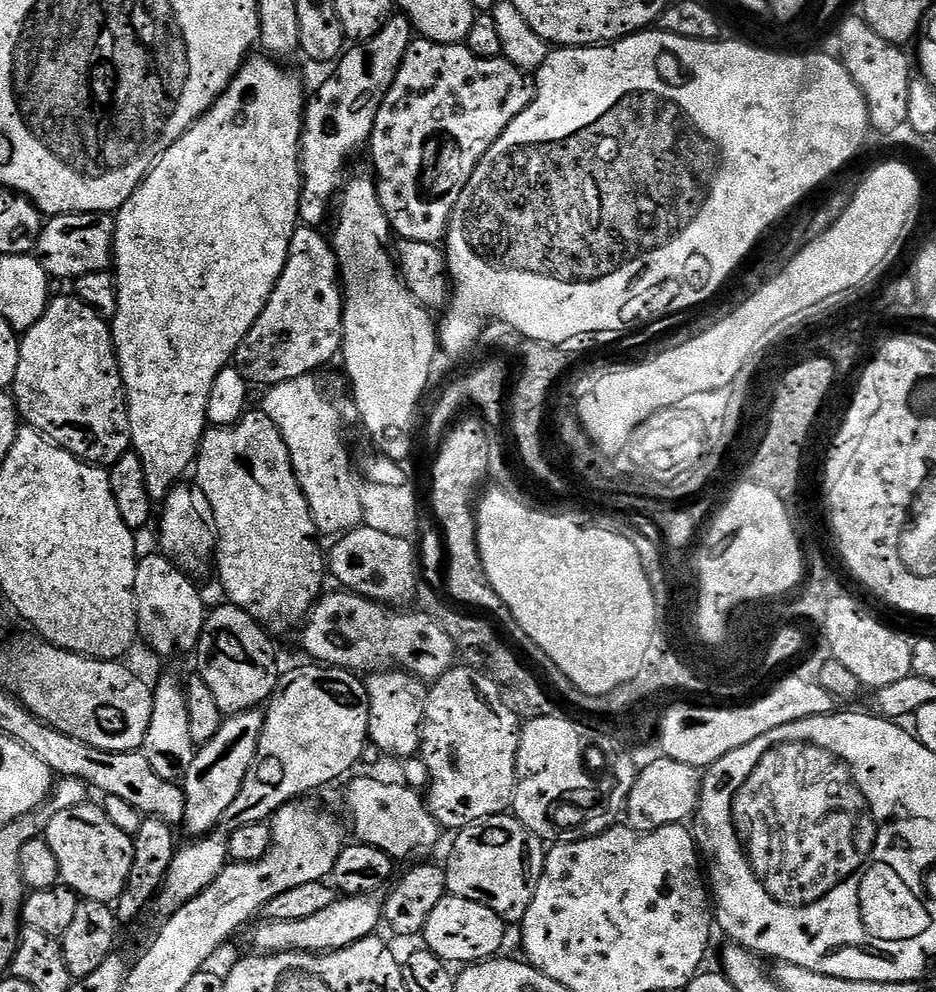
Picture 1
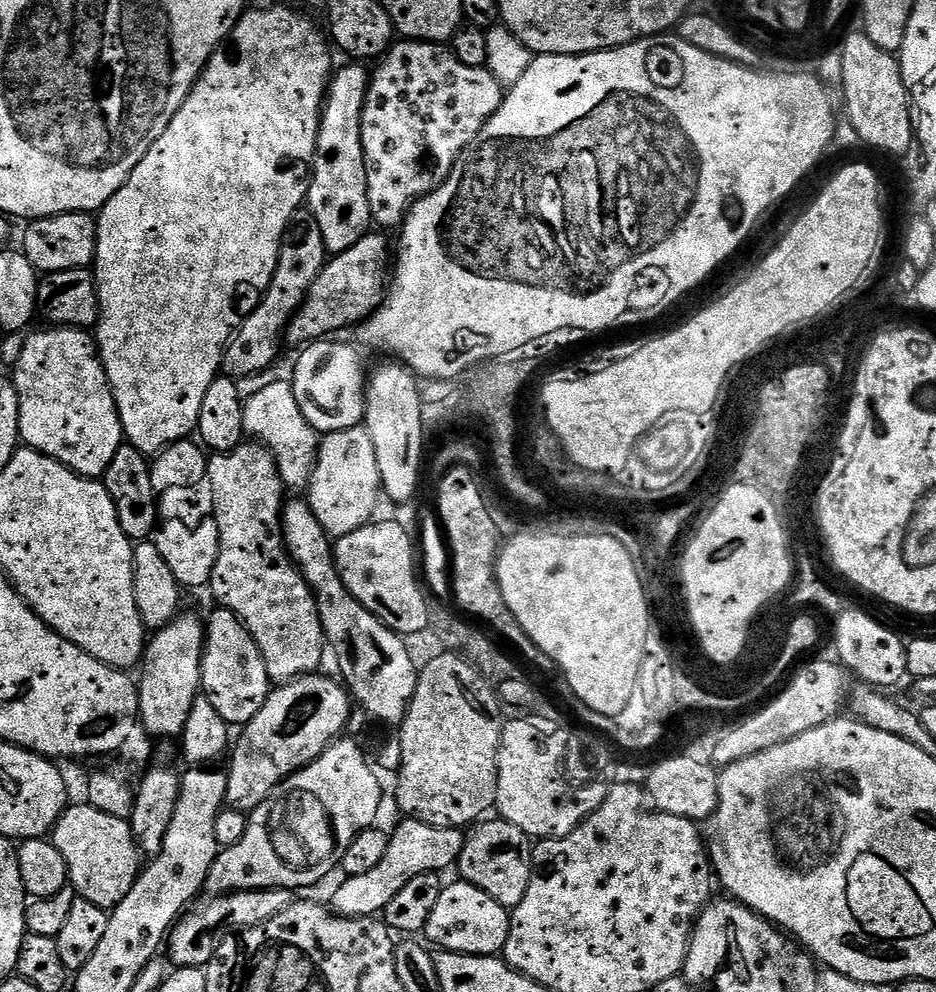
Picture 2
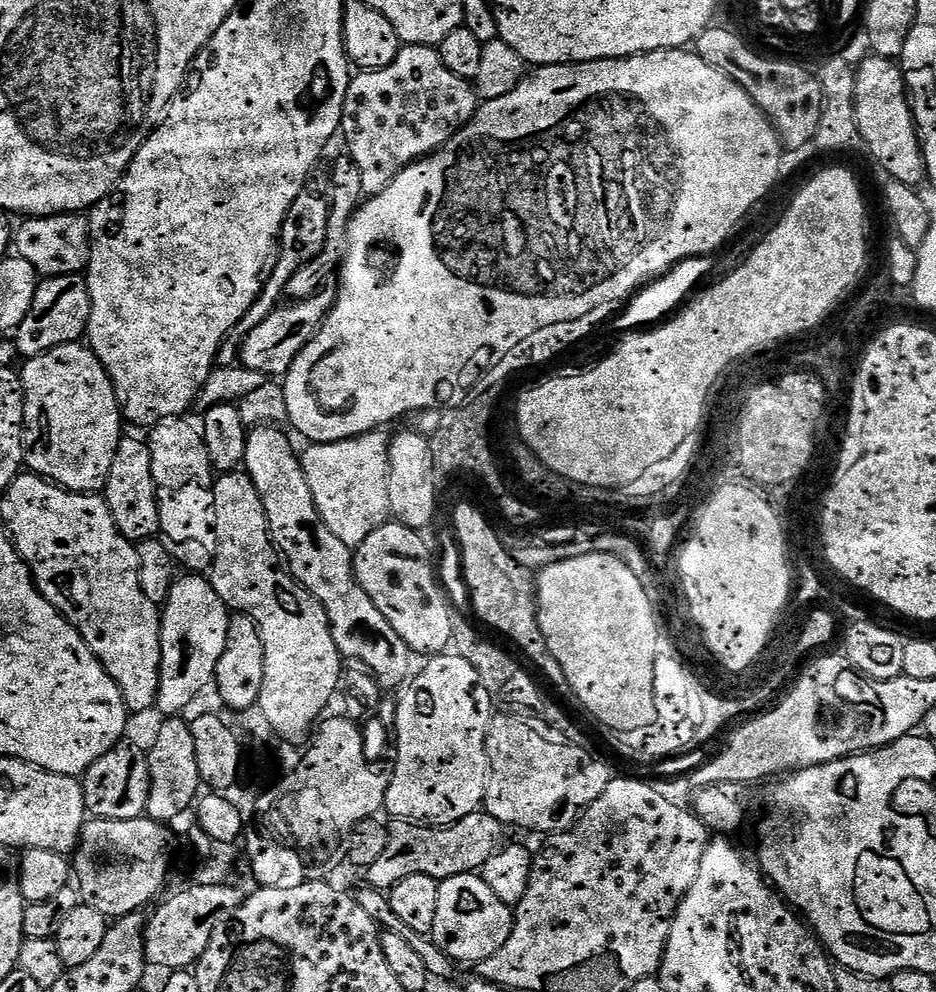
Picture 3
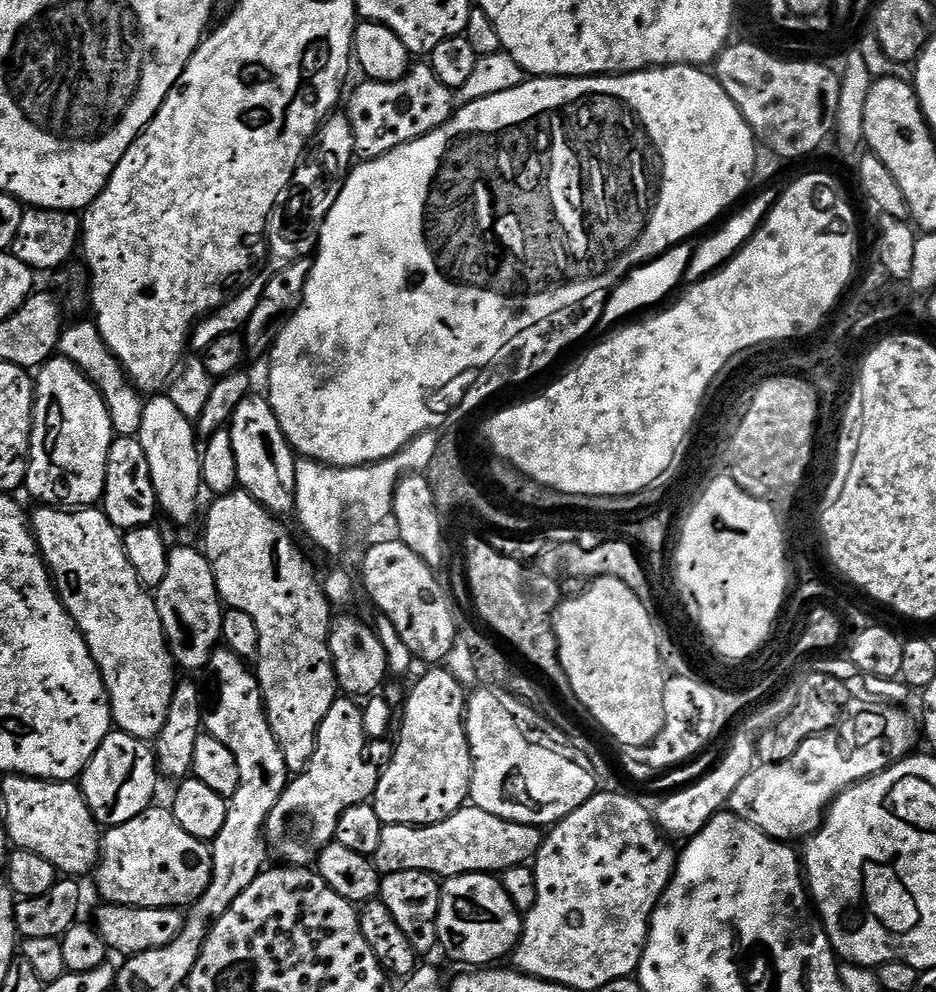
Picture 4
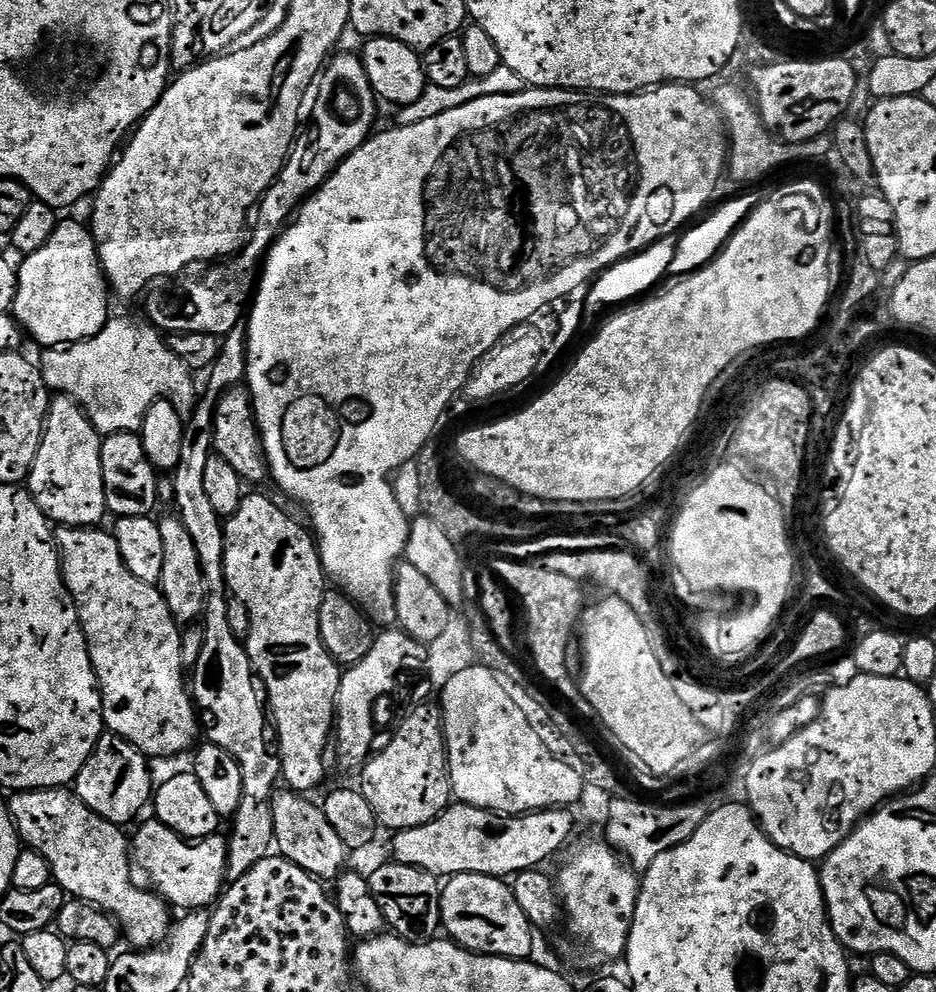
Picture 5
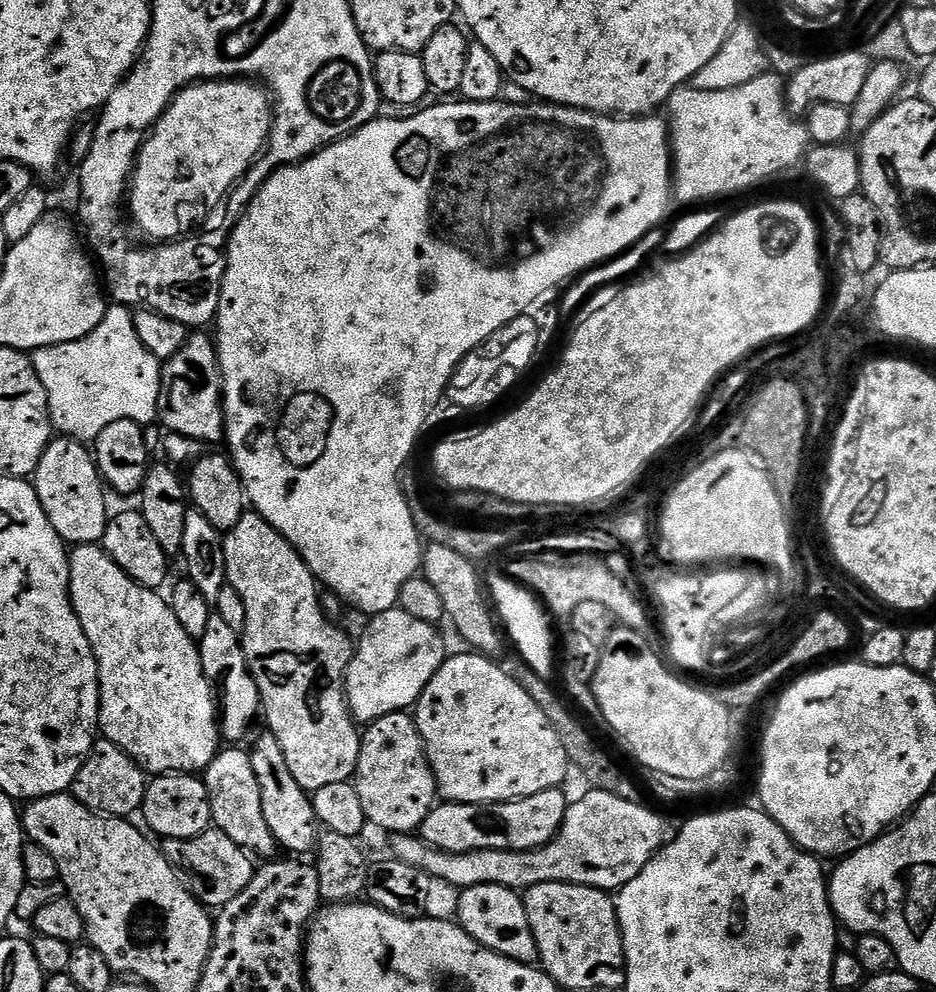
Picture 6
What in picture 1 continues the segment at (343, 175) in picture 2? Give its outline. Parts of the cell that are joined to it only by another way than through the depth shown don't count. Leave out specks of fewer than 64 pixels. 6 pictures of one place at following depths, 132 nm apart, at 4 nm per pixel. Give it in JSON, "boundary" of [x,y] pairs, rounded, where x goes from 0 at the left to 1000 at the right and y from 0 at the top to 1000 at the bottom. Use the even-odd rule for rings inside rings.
{"boundary":[[[429,14],[416,15],[415,21],[393,40],[377,43],[358,61],[355,74],[342,85],[338,94],[328,98],[325,107],[325,130],[321,132],[321,217],[319,221],[329,228],[342,228],[346,221],[351,221],[353,207],[364,189],[363,176],[372,165],[372,160],[386,148],[392,146],[400,131],[400,119],[404,119],[404,107],[408,107],[408,99],[417,91],[425,71],[429,67],[429,58],[440,45],[442,33],[440,23]]]}

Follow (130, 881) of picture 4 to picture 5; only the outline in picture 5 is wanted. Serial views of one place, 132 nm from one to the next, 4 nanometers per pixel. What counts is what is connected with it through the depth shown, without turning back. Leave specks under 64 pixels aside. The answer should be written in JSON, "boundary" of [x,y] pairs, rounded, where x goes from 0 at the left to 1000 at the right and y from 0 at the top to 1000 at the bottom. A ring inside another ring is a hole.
{"boundary":[[[159,825],[139,847],[143,871],[158,882],[157,890],[179,908],[185,916],[218,917],[234,908],[245,886],[244,848],[238,842],[219,847],[198,847],[172,827]]]}

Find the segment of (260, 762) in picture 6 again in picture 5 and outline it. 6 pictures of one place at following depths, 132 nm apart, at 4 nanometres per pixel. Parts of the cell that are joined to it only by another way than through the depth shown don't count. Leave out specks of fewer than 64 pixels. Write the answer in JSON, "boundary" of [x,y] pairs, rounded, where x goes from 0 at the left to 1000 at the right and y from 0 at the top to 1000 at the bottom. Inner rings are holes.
{"boundary":[[[299,796],[292,801],[293,851],[303,866],[314,869],[343,889],[355,889],[369,878],[371,871],[368,870],[374,863],[374,856],[365,849],[365,845],[361,845],[357,833],[348,829],[345,814],[341,809],[332,810],[329,806],[332,805],[328,801],[311,796]]]}

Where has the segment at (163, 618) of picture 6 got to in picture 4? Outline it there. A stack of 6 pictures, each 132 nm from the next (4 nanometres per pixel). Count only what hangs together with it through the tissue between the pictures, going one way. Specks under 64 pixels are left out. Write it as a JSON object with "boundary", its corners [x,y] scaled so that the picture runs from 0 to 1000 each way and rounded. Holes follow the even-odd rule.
{"boundary":[[[43,510],[40,513],[40,516],[33,517],[32,520],[32,531],[37,539],[38,548],[42,549],[43,559],[47,561],[47,568],[50,569],[51,576],[56,579],[56,588],[60,590],[60,597],[64,600],[64,606],[68,608],[68,614],[77,620],[79,627],[84,631],[100,667],[107,672],[111,690],[115,694],[115,707],[120,710],[120,725],[123,733],[149,746],[166,747],[177,731],[178,717],[182,716],[183,704],[190,689],[190,674],[185,666],[184,657],[179,653],[179,644],[175,642],[173,623],[167,614],[163,598],[151,589],[147,579],[143,579],[143,571],[139,571],[139,563],[135,563],[129,533],[120,529],[115,519],[103,510],[80,514],[65,514],[54,510]]]}

